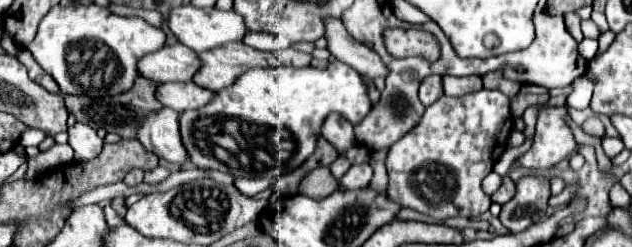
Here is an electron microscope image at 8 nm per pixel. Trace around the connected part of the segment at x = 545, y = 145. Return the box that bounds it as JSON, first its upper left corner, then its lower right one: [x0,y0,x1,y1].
[516,107,576,169]

